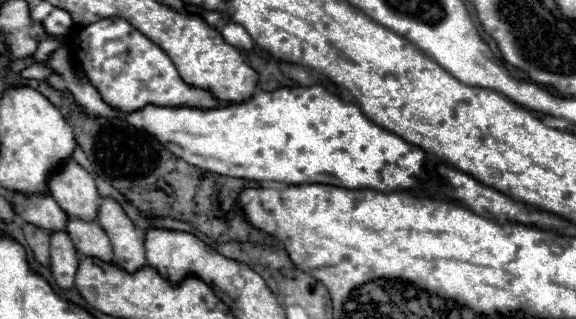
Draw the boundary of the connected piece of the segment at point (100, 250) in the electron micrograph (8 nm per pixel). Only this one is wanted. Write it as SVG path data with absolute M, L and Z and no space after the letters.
M69 220L67 234L75 244L79 258L97 258L101 262L113 264L113 252L109 238L105 236L103 228L97 222L83 222L83 220Z

